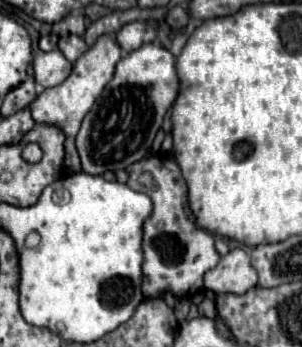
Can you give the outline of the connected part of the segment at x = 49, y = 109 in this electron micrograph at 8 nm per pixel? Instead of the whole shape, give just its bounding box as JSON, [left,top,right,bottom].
[31,36,121,172]

